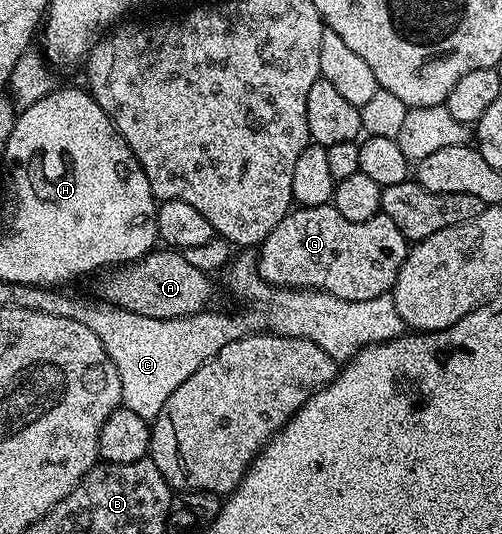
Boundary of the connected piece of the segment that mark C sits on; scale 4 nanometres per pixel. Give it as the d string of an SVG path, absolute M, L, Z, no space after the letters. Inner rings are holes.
M252 257L241 258L237 263L234 261L232 268L233 278L237 281L238 288L241 290L250 289L245 294L246 300L254 306L254 310L250 314L202 312L182 318L157 320L151 316L139 316L130 310L122 310L119 306L108 304L92 306L91 301L81 300L79 324L91 328L91 332L95 332L95 336L99 336L107 356L111 356L111 360L119 372L121 401L131 412L143 416L146 420L157 418L163 404L167 404L167 396L171 396L171 392L175 392L175 388L179 388L179 384L183 384L183 380L187 380L187 376L191 376L191 372L203 368L203 364L207 364L207 360L211 360L211 356L215 356L215 352L219 352L219 348L231 344L246 332L262 330L271 334L282 334L288 338L306 338L319 344L319 348L323 348L323 352L327 352L327 356L331 356L338 364L344 364L354 358L364 346L374 346L376 342L389 342L393 338L399 338L406 329L405 321L399 316L389 294L375 296L375 300L343 300L334 294L326 294L323 290L312 288L281 288L276 290L268 282L261 281Z

